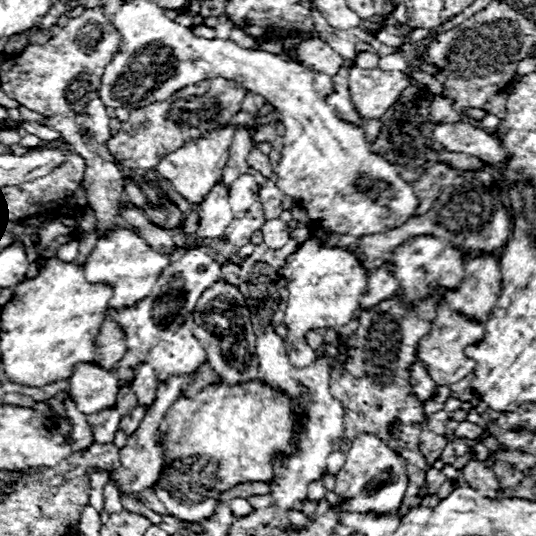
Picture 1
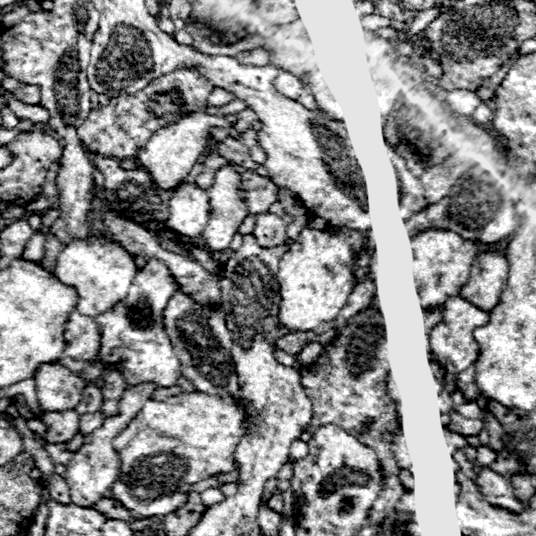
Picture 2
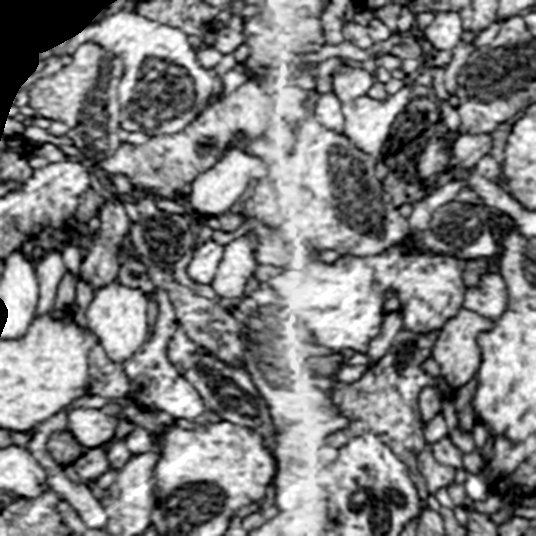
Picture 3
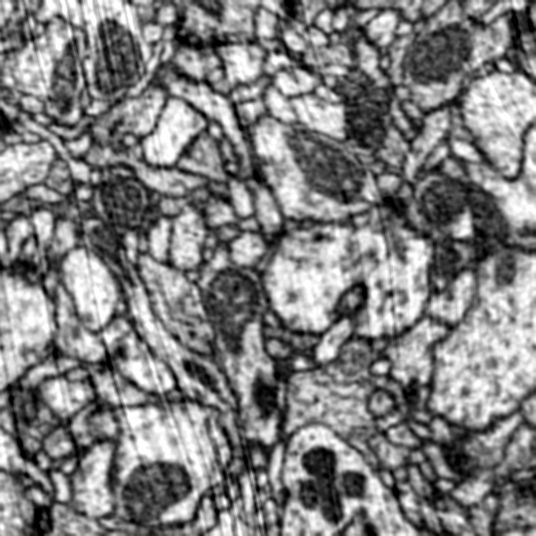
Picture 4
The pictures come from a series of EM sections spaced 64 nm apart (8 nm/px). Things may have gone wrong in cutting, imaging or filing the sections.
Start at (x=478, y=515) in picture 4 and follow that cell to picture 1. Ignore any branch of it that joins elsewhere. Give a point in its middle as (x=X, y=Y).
(x=509, y=477)

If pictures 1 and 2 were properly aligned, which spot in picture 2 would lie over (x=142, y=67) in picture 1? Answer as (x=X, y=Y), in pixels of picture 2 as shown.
(x=123, y=54)

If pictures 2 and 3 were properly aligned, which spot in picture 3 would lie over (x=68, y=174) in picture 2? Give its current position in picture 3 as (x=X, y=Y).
(x=101, y=204)

